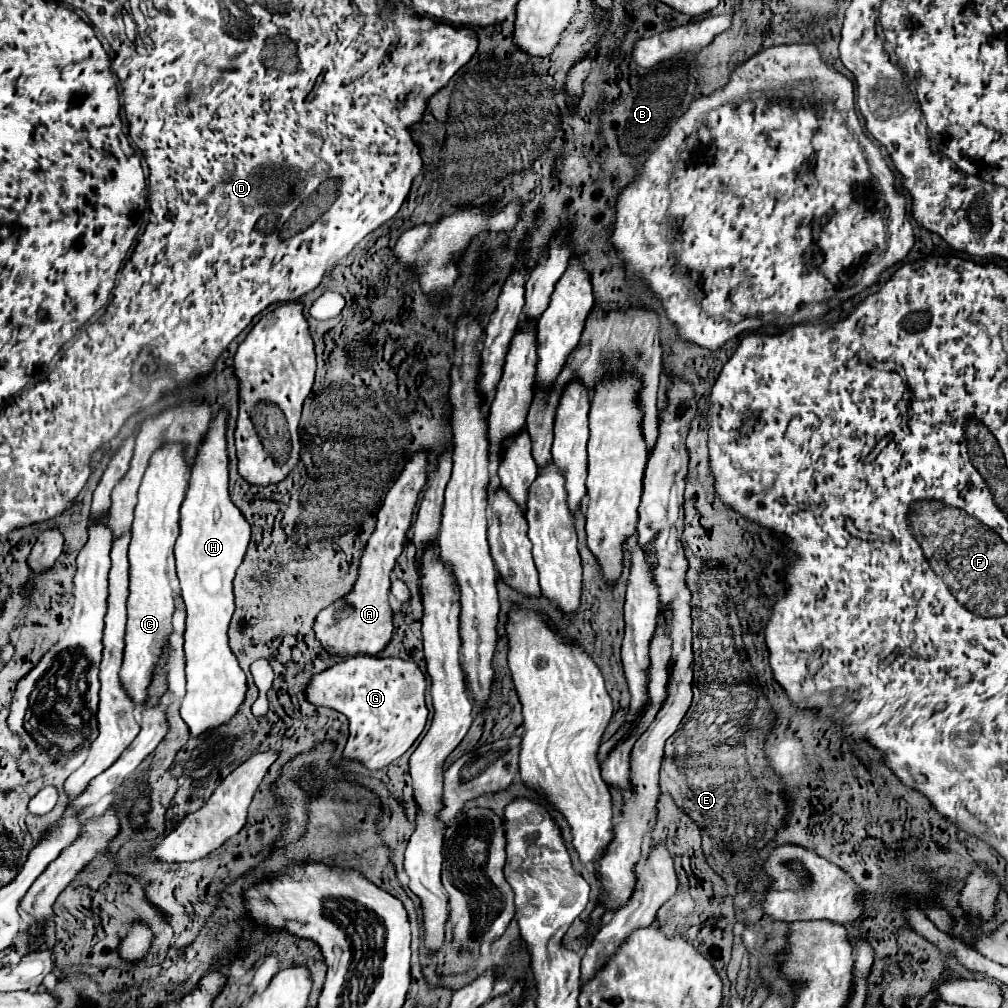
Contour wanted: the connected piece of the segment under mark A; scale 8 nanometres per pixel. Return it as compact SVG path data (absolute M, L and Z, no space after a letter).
M422 452L414 454L412 460L406 464L402 476L396 480L396 484L390 488L388 496L384 498L384 504L378 514L378 524L374 534L370 536L364 556L358 570L358 580L354 588L338 598L336 602L328 604L314 622L314 634L316 640L322 644L322 648L328 654L338 656L356 656L356 654L368 654L376 656L380 650L386 648L386 644L392 638L394 622L392 622L392 606L390 606L390 574L396 564L396 558L402 554L402 546L406 540L406 530L410 528L412 510L418 500L418 492L426 484L426 456Z

